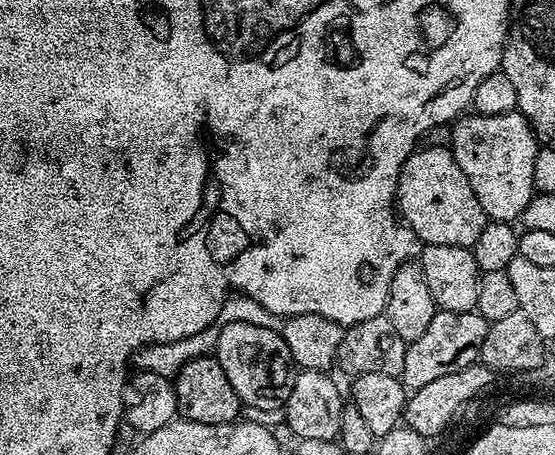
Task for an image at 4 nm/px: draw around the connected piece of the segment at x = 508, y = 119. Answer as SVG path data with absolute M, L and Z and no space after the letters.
M524 113L464 114L451 125L450 147L462 174L470 182L485 217L492 222L516 222L534 195L538 137Z

